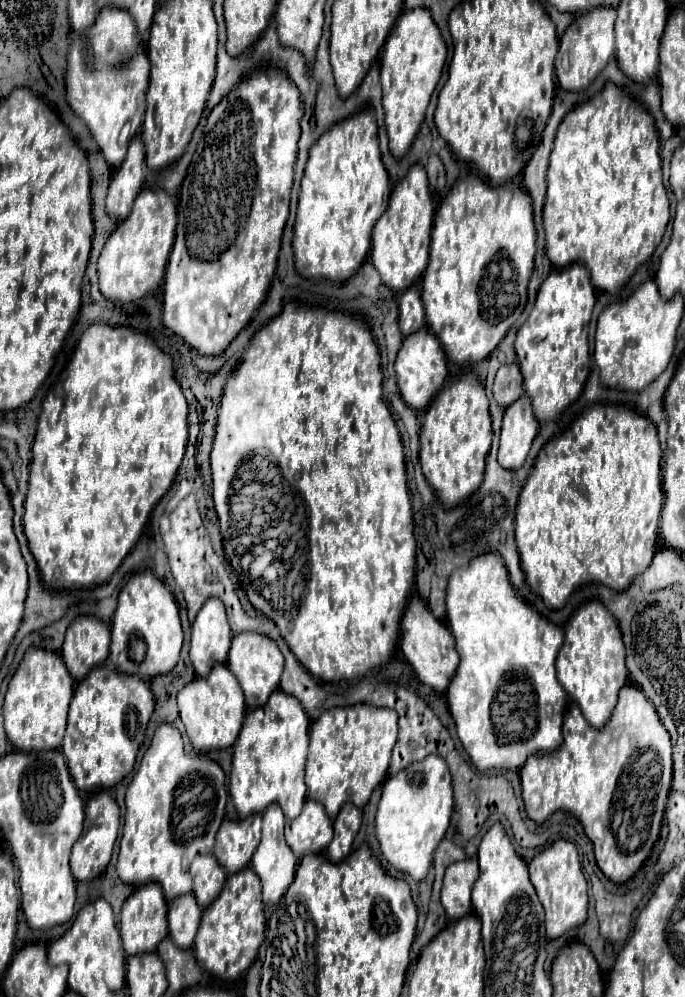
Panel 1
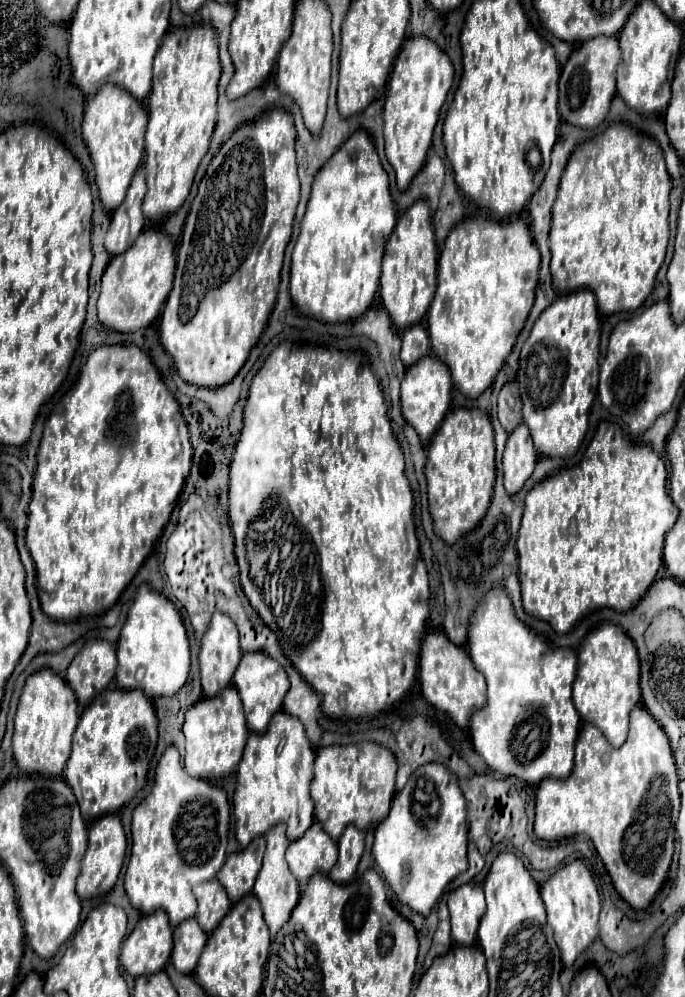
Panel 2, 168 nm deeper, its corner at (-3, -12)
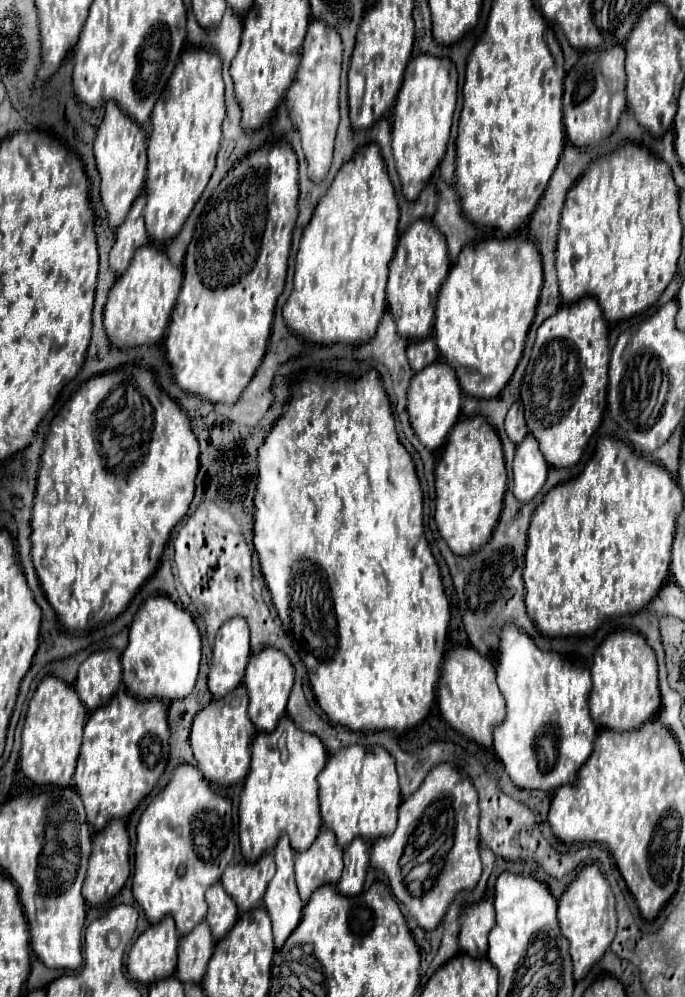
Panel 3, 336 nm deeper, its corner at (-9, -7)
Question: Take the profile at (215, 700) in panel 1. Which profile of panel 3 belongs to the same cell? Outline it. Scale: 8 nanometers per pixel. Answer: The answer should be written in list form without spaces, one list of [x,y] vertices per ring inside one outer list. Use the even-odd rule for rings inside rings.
[[[238,685],[222,699],[210,701],[194,717],[192,731],[190,731],[190,745],[204,779],[224,787],[242,781],[250,767],[250,745],[254,735],[256,729],[248,719],[248,693],[244,685]]]

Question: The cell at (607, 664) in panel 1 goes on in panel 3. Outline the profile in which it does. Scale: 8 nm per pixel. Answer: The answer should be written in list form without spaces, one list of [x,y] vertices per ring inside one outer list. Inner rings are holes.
[[[614,631],[594,651],[590,669],[592,691],[588,697],[590,715],[598,727],[612,731],[634,731],[650,721],[660,707],[656,655],[638,631]]]

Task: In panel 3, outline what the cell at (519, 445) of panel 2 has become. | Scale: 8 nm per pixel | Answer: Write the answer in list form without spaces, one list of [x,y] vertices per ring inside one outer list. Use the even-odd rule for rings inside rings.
[[[526,435],[514,453],[514,497],[522,503],[530,501],[546,481],[548,463],[538,449],[534,435]]]

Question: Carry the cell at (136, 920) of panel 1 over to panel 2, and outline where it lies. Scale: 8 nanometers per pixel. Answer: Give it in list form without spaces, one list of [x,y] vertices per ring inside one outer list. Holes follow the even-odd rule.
[[[166,912],[144,916],[126,938],[120,964],[130,976],[150,976],[164,970],[172,952],[172,928]]]

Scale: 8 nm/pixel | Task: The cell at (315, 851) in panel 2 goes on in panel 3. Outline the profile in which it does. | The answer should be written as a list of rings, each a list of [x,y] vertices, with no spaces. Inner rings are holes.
[[[322,829],[310,849],[296,853],[294,857],[296,883],[302,901],[306,903],[312,891],[322,883],[338,883],[342,867],[342,847],[336,843],[336,835]]]

